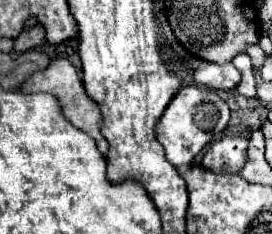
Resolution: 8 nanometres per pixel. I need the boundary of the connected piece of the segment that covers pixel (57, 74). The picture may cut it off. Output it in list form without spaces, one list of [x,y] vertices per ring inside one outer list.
[[[55,58],[43,72],[33,74],[19,90],[21,90],[21,92],[49,92],[49,94],[57,96],[57,100],[59,100],[59,104],[61,104],[63,114],[67,116],[67,120],[69,120],[71,124],[75,124],[77,128],[81,128],[83,132],[87,132],[89,136],[93,136],[95,142],[97,142],[97,148],[99,148],[99,152],[101,152],[103,156],[109,152],[109,144],[107,144],[107,140],[105,140],[103,134],[101,134],[103,114],[101,114],[97,102],[93,102],[93,100],[87,96],[87,92],[85,92],[85,88],[83,88],[83,82],[79,80],[77,70],[75,70],[75,66],[73,66],[69,60],[65,60],[65,58]]]

